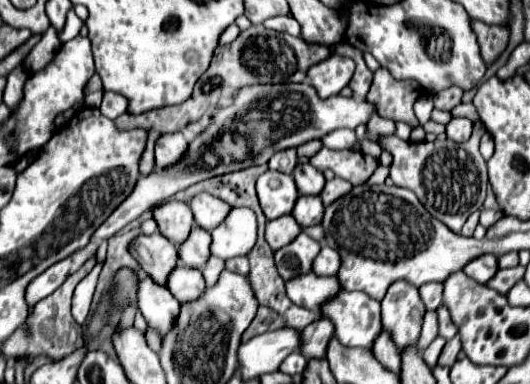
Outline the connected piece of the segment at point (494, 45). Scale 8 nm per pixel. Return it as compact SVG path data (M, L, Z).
M473 21L473 31L477 33L479 45L481 45L481 55L485 59L485 63L493 63L503 49L507 47L509 41L509 31L505 27L495 27L495 25L487 25L481 21Z

